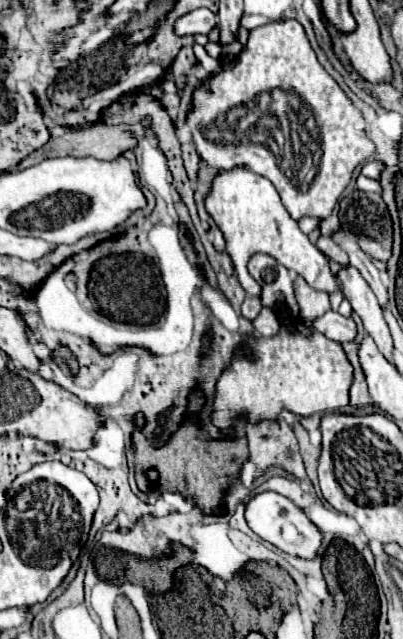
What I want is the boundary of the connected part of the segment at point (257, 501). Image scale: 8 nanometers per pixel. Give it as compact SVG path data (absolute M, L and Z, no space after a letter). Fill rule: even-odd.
M263 492L263 494L257 494L255 498L249 498L245 518L247 518L249 528L257 536L261 536L265 542L277 546L285 554L305 558L305 560L311 560L319 554L319 546L323 540L321 530L305 516L305 512L299 506L295 506L295 502L291 502L289 498L285 498L281 494Z

